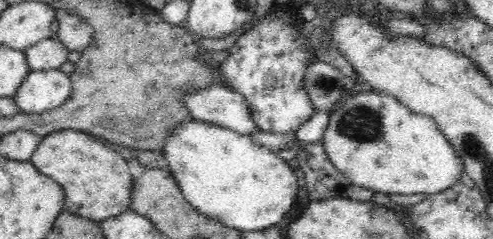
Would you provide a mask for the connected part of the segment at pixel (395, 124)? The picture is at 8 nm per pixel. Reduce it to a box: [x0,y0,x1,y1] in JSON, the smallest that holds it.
[323,92,465,196]

